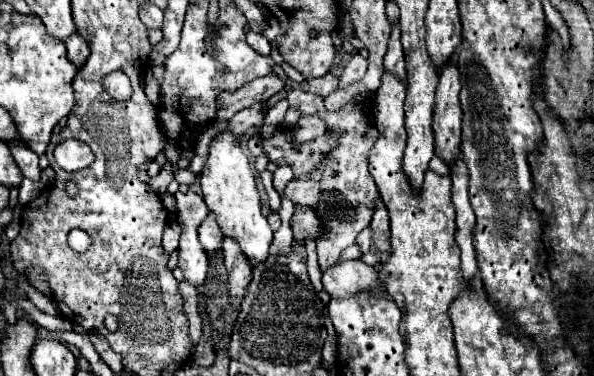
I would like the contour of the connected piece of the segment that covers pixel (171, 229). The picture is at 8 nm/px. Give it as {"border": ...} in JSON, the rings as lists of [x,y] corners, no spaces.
{"border":[[[171,220],[165,228],[165,234],[163,234],[163,248],[167,248],[167,252],[177,250],[179,236],[181,236],[181,226],[175,220]]]}

